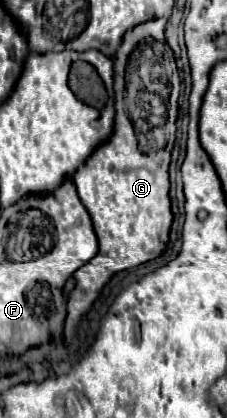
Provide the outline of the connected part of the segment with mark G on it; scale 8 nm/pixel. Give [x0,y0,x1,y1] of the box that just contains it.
[64,47,174,339]

